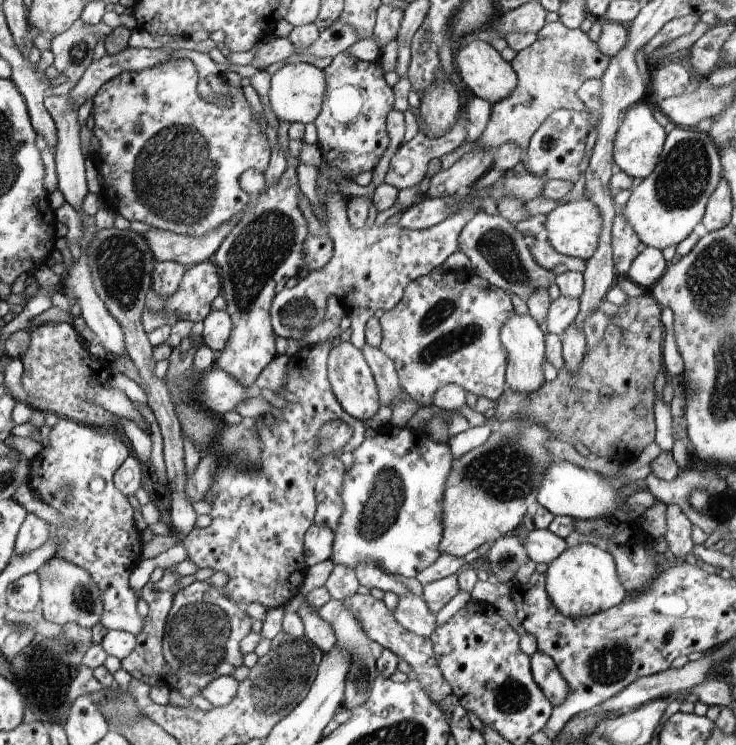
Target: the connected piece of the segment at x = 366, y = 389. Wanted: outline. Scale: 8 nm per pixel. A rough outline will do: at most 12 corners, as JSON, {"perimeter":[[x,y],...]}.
{"perimeter":[[341,341],[329,354],[329,382],[362,421],[378,412],[377,381],[364,352]]}

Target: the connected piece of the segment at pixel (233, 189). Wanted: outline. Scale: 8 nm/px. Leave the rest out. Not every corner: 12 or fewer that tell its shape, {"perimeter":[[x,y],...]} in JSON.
{"perimeter":[[190,58],[104,83],[109,208],[200,235],[251,200],[270,146]]}

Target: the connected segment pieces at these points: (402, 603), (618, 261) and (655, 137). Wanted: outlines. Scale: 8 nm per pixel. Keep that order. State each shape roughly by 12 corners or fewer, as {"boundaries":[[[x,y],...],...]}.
{"boundaries":[[[398,596],[393,613],[402,626],[422,638],[437,627],[423,596]],[[622,216],[611,234],[614,268],[626,277],[634,258],[647,247]],[[641,101],[624,111],[613,159],[646,180],[666,132]]]}

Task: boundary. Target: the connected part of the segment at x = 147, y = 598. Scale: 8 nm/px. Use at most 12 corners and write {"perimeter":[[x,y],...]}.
{"perimeter":[[175,565],[139,592],[144,628],[120,666],[149,686],[178,687],[162,652],[182,579]]}

